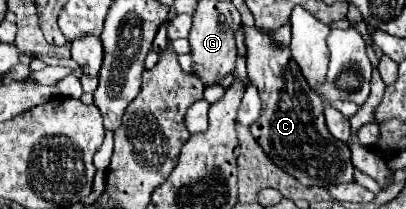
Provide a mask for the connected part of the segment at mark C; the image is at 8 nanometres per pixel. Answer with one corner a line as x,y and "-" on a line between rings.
243,26
247,48
247,76
259,88
265,112
249,130
263,146
265,154
285,172
297,172
297,180
305,186
329,186
353,180
351,150
335,140
325,126
323,104
317,92
305,82
289,46
279,46
273,34
261,32
257,26

